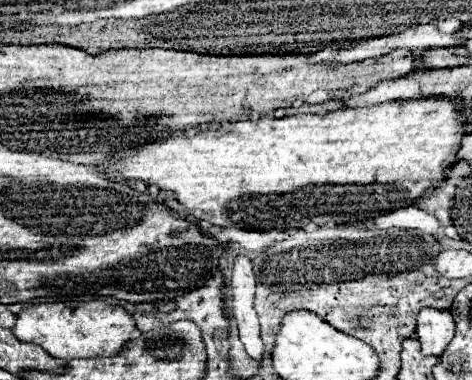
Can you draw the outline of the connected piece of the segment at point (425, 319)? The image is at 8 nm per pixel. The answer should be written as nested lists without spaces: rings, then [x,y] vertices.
[[[422,309],[418,315],[416,335],[422,343],[424,355],[442,355],[448,343],[454,339],[456,323],[450,311]]]

